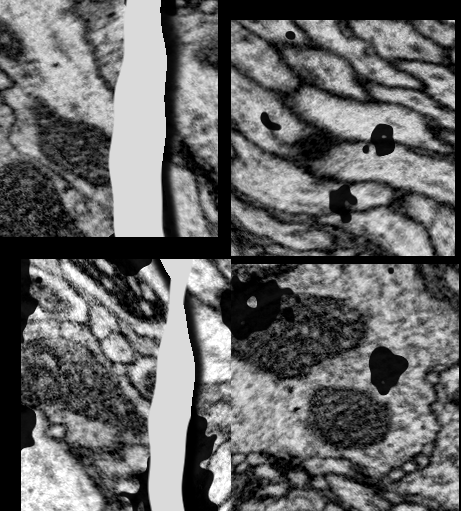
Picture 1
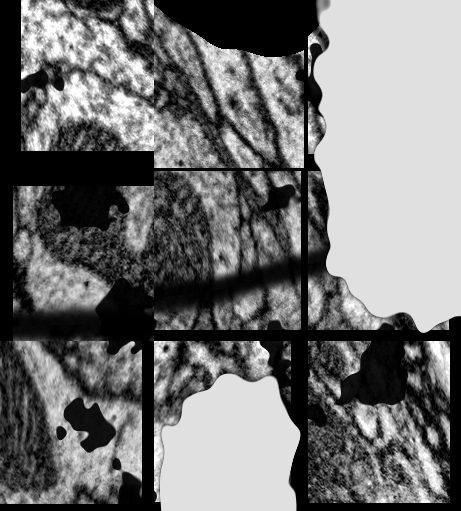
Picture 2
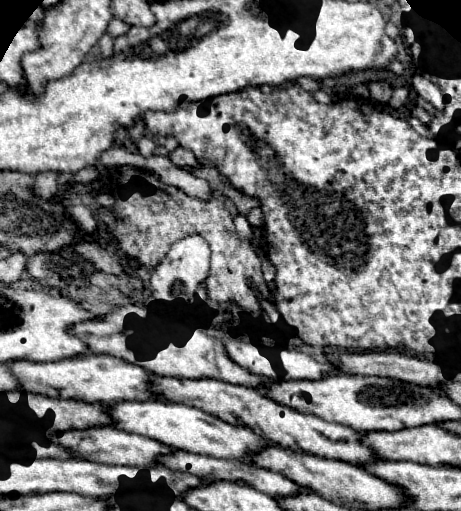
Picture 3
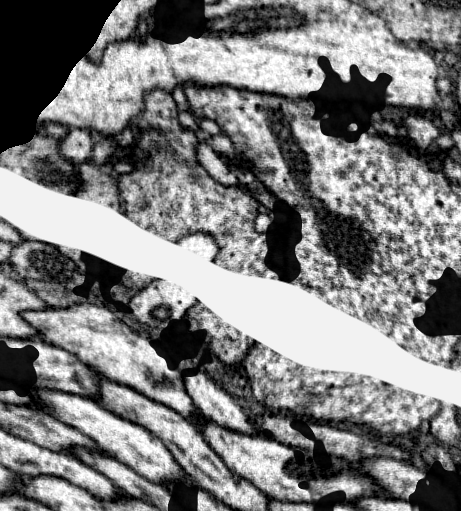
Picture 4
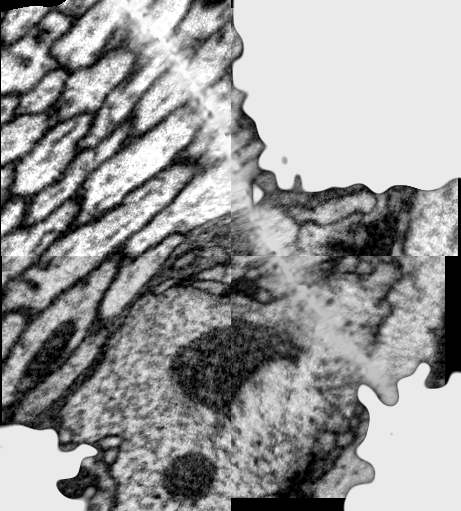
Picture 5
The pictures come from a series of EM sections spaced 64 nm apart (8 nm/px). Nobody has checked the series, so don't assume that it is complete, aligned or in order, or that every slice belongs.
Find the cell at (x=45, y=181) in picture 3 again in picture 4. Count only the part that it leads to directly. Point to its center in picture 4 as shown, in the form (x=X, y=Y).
(x=77, y=143)

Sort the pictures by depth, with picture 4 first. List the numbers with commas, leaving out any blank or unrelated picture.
4, 3, 5, 1, 2

